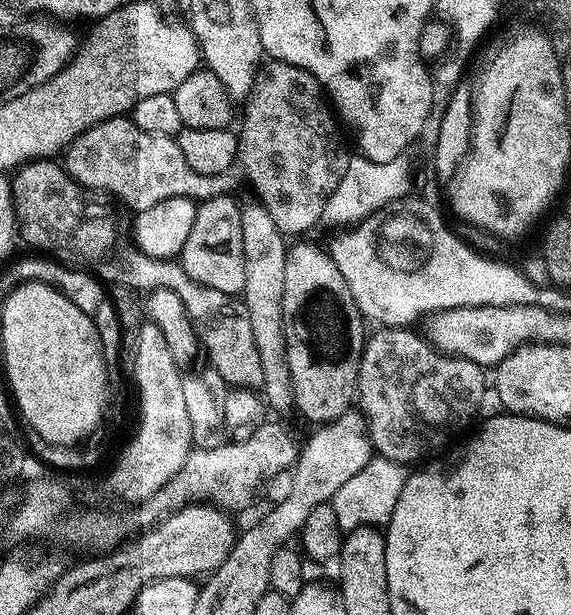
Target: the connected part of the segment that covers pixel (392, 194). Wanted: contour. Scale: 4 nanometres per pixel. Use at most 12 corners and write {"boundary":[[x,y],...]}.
{"boundary":[[352,156],[322,213],[351,226],[407,197],[409,157]]}

